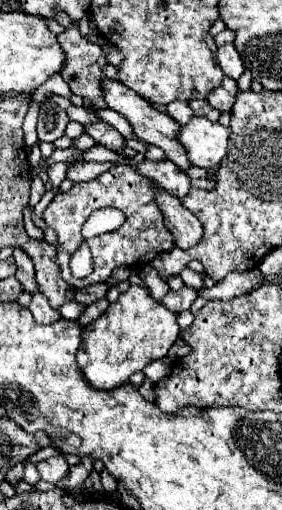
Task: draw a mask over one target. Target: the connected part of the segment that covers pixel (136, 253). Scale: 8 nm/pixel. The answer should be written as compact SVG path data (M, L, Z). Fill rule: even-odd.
M121 164L111 168L109 172L101 174L97 180L79 182L69 192L57 194L53 198L53 202L45 208L43 222L47 226L55 228L59 234L59 246L57 246L59 258L57 258L57 262L59 262L63 280L67 280L73 288L85 288L89 284L105 282L109 278L109 274L119 266L149 264L157 254L171 250L173 248L173 236L165 228L163 214L159 212L159 208L155 206L153 200L155 200L155 190L151 188L149 178L141 176L135 168L121 166ZM107 206L119 208L125 214L125 222L115 232L107 232L107 234L101 234L101 236L87 240L91 254L93 254L93 272L87 278L77 280L77 278L73 278L73 274L69 270L69 256L83 242L81 226L91 216L91 212L95 212L99 208L107 208Z

